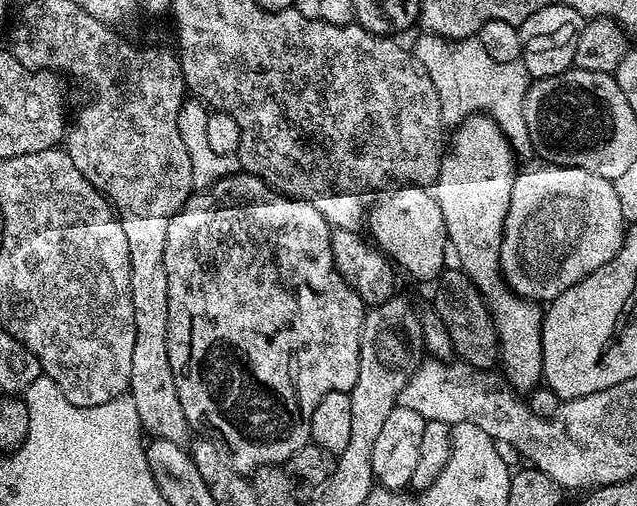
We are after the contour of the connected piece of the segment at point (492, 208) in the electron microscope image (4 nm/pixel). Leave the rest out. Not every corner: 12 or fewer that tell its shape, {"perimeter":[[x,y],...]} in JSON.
{"perimeter":[[491,116],[452,129],[435,195],[493,315],[499,368],[543,380],[543,312],[504,288],[515,153]]}

